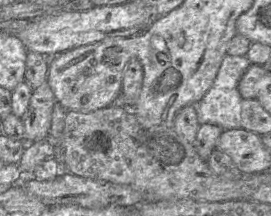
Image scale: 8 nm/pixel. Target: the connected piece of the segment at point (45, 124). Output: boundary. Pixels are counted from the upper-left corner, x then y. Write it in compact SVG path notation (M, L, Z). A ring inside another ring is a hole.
M47 81L32 90L27 111L21 118L28 143L49 138L55 102L55 95Z

